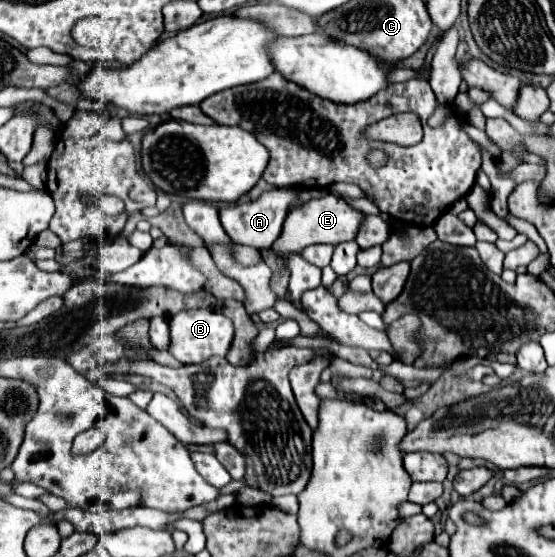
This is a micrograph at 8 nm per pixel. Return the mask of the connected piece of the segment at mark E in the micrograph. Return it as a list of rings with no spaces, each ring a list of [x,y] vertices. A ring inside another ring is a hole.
[[[328,193],[320,199],[310,199],[294,209],[288,211],[286,217],[286,225],[282,227],[282,237],[278,237],[278,241],[274,241],[272,249],[286,257],[288,253],[300,253],[304,247],[314,245],[314,243],[330,243],[330,245],[338,245],[342,241],[352,241],[360,229],[364,213],[354,209],[352,205],[348,205],[344,199]]]

